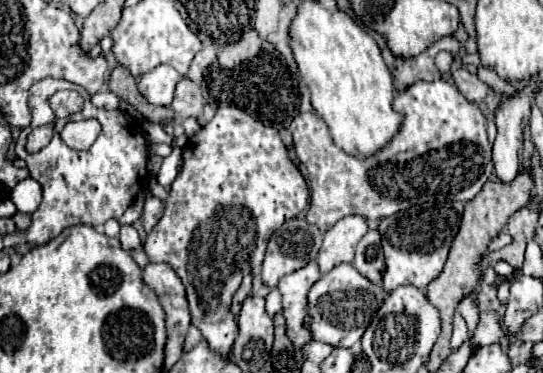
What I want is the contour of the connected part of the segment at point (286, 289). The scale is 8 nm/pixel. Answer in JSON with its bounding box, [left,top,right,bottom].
[278,260,320,348]

